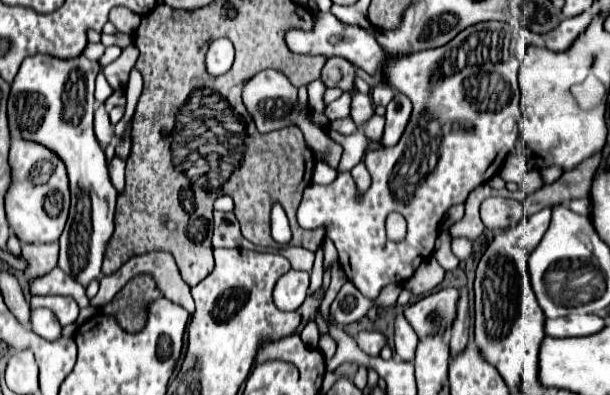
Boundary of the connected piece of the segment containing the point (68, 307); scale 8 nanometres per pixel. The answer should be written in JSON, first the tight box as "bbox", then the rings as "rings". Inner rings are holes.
{"bbox":[31,296,79,326],"rings":[[[33,296],[31,308],[49,308],[61,326],[73,324],[79,316],[79,306],[71,296]]]}

